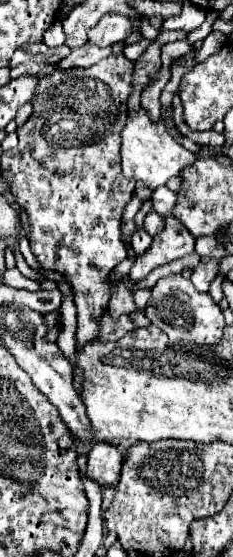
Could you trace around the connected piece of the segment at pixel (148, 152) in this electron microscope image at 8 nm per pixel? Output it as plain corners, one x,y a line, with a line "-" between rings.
144,110
130,112
130,118
122,130
122,152
120,154
122,154
124,176
130,180
134,178
138,182
144,182
144,186
150,190
164,186
170,180
170,176
178,176
186,166
192,166
196,160
194,152
186,150
172,136
168,136
162,122
152,124

